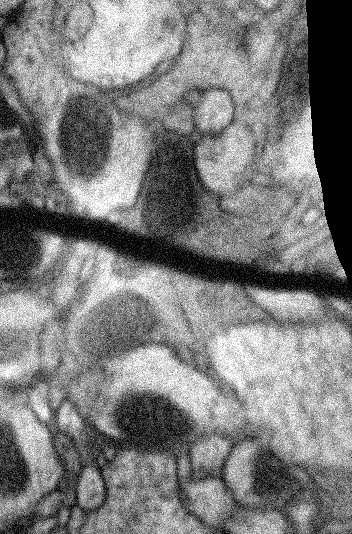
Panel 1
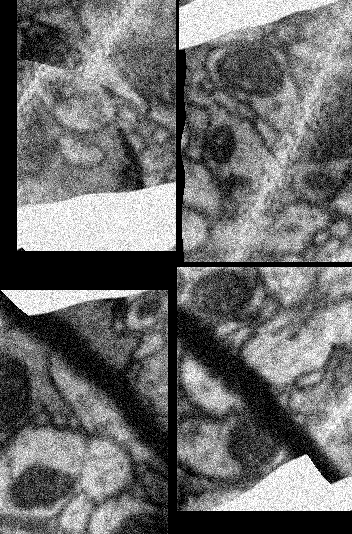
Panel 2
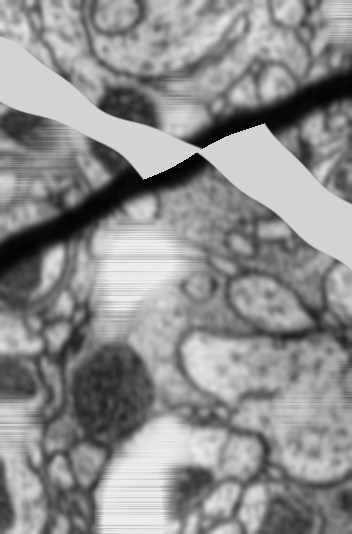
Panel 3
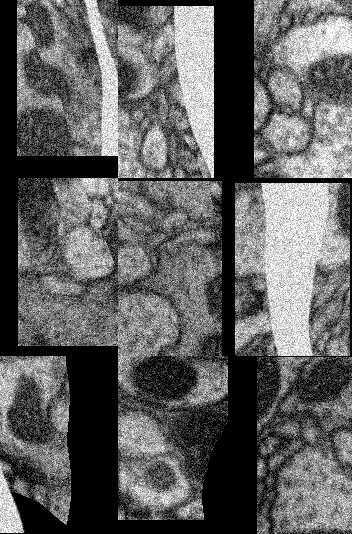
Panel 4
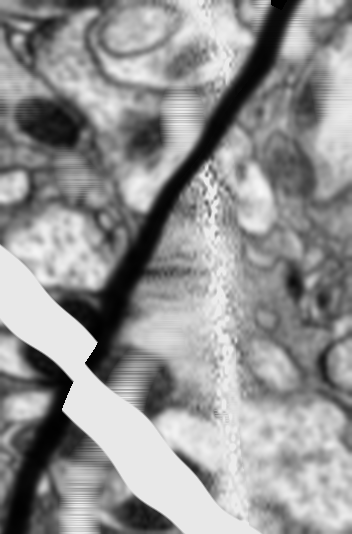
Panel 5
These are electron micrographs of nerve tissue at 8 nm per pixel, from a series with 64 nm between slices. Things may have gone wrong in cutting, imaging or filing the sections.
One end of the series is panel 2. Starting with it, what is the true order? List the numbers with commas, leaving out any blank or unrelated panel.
2, 5, 3, 1, 4

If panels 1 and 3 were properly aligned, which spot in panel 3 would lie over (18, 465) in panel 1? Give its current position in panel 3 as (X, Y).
(3, 509)

